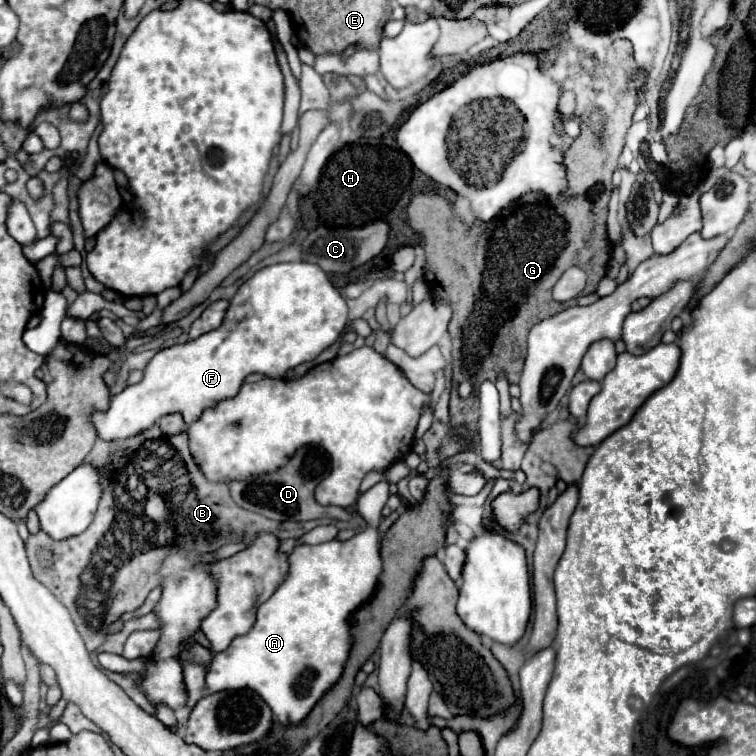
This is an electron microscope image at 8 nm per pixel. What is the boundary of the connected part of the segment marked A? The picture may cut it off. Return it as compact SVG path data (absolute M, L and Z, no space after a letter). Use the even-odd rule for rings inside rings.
M387 482L375 484L371 490L357 498L357 510L367 522L367 528L357 536L339 542L331 540L325 544L309 546L301 544L289 556L289 576L275 590L275 594L257 608L257 622L249 634L237 636L225 652L219 652L211 670L207 672L207 688L211 692L221 692L227 688L249 688L257 692L271 708L273 718L281 724L297 724L303 720L319 698L339 680L345 660L351 650L351 632L349 632L349 614L361 606L373 594L377 586L377 576L381 574L381 556L379 556L379 522L381 510L389 498Z

